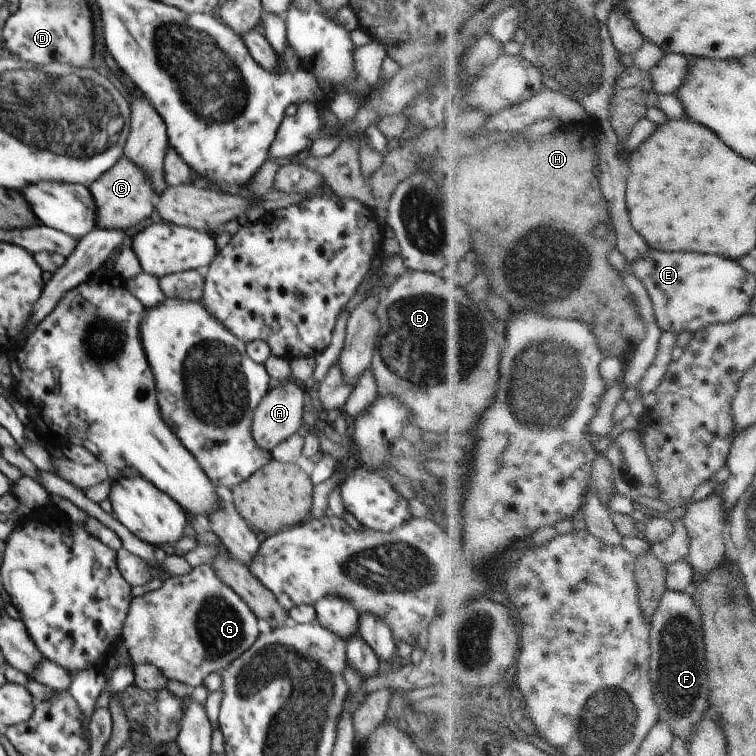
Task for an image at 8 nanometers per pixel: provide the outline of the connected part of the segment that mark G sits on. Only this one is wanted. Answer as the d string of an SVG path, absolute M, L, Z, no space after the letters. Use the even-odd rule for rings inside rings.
M210 563L189 568L184 575L162 579L162 586L131 600L124 622L121 642L126 646L130 660L135 664L153 664L170 680L183 682L190 688L203 684L207 675L220 673L260 636L258 618L252 608L240 598L236 591L214 572Z

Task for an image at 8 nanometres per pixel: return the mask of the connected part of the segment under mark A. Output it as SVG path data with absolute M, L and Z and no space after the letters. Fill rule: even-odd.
M293 380L283 382L282 386L276 386L268 390L268 394L256 406L252 416L252 438L256 446L264 452L271 452L280 442L290 438L292 434L297 433L302 426L302 413L304 412L304 388L297 386Z

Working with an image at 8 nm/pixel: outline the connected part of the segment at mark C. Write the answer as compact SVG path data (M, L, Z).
M124 156L114 164L114 168L106 170L87 187L96 204L96 228L100 230L122 230L131 234L136 228L155 219L155 192L142 168L138 168Z

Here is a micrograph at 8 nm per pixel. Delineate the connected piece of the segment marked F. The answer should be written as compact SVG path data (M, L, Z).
M668 589L653 620L651 635L652 678L654 694L661 708L660 719L668 722L689 747L696 738L696 726L710 708L710 676L708 676L708 648L702 620L702 608L688 592Z

